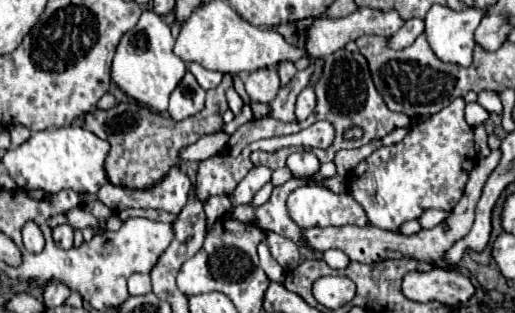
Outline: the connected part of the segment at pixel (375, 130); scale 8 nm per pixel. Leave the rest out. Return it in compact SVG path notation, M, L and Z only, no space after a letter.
M342 48L338 52L326 56L324 72L322 72L320 80L314 84L314 92L316 92L316 108L314 108L312 120L330 120L332 126L336 128L336 138L330 148L326 148L326 150L312 148L312 152L318 156L320 162L332 162L334 154L338 150L348 148L348 140L344 138L344 132L350 126L362 128L362 138L356 140L358 146L366 144L372 138L382 138L382 136L390 134L394 128L410 126L410 118L406 114L392 112L392 110L388 110L388 106L384 106L384 100L380 98L380 92L376 90L376 86L372 82L368 62L360 52L348 52Z

